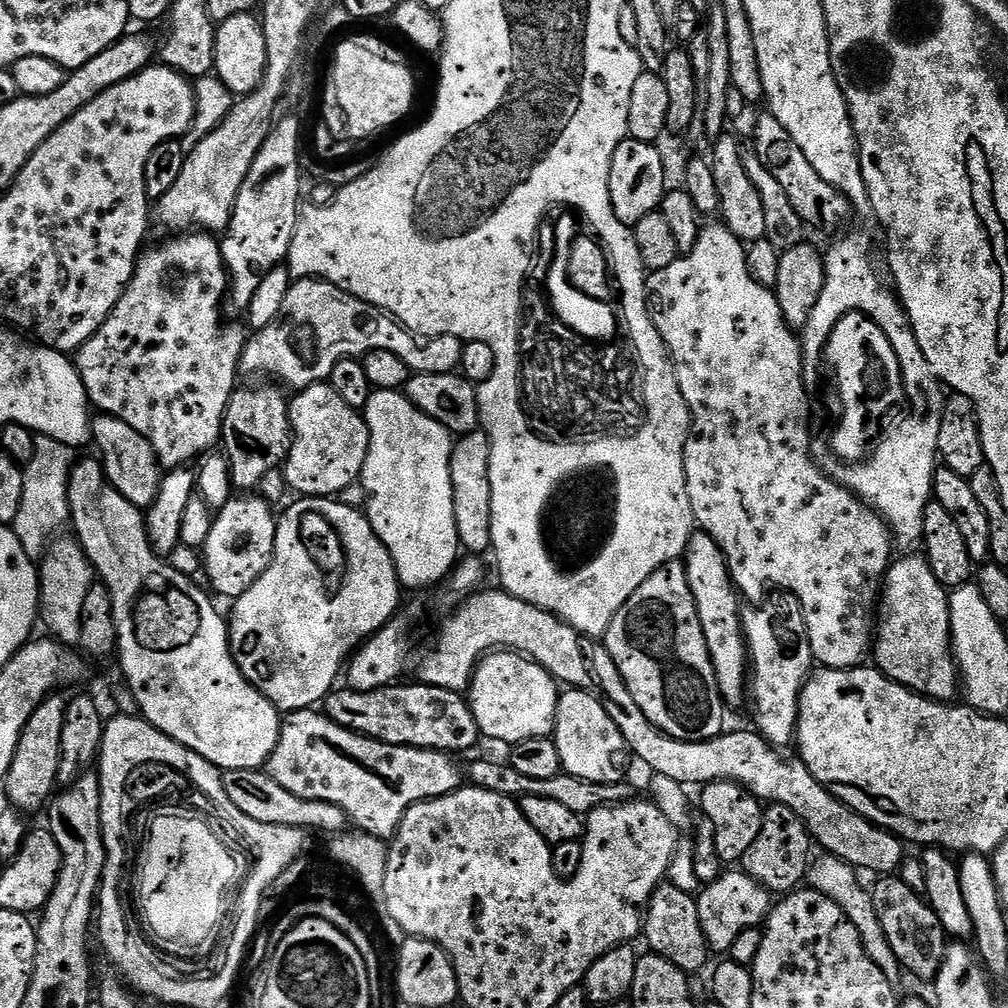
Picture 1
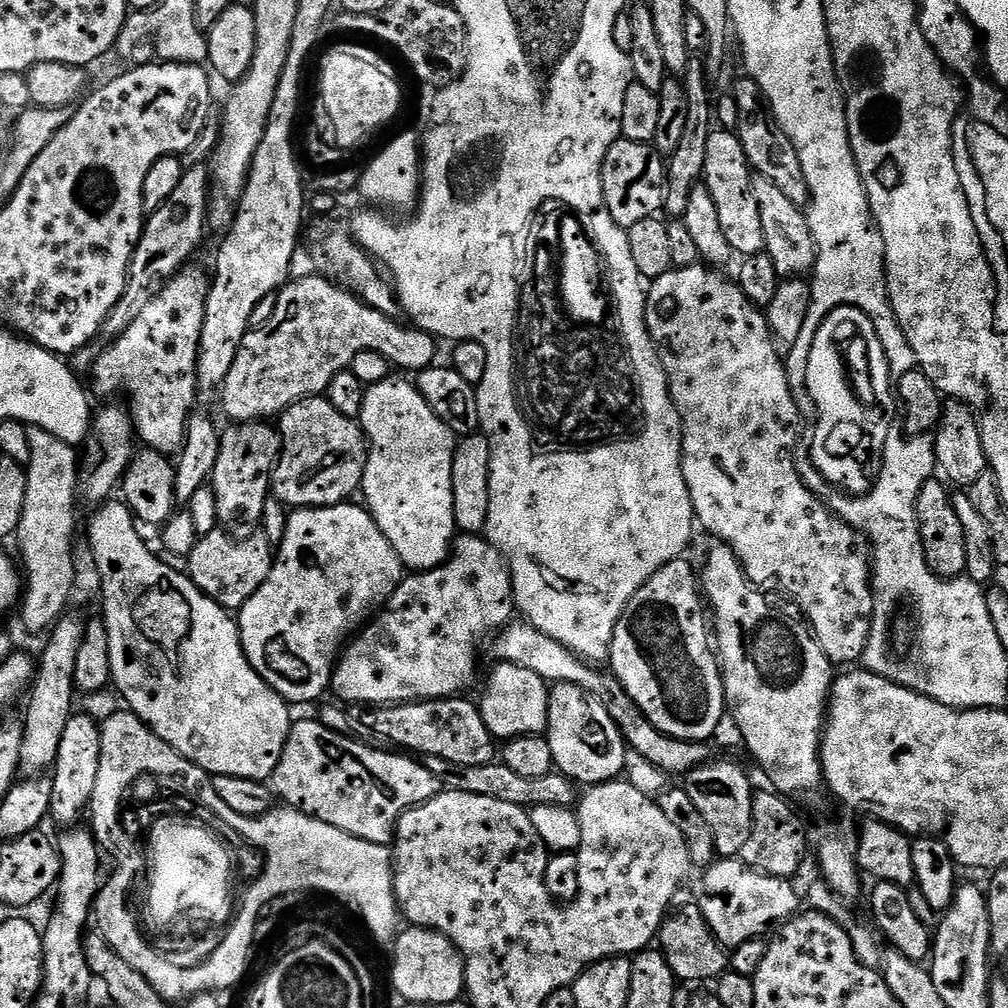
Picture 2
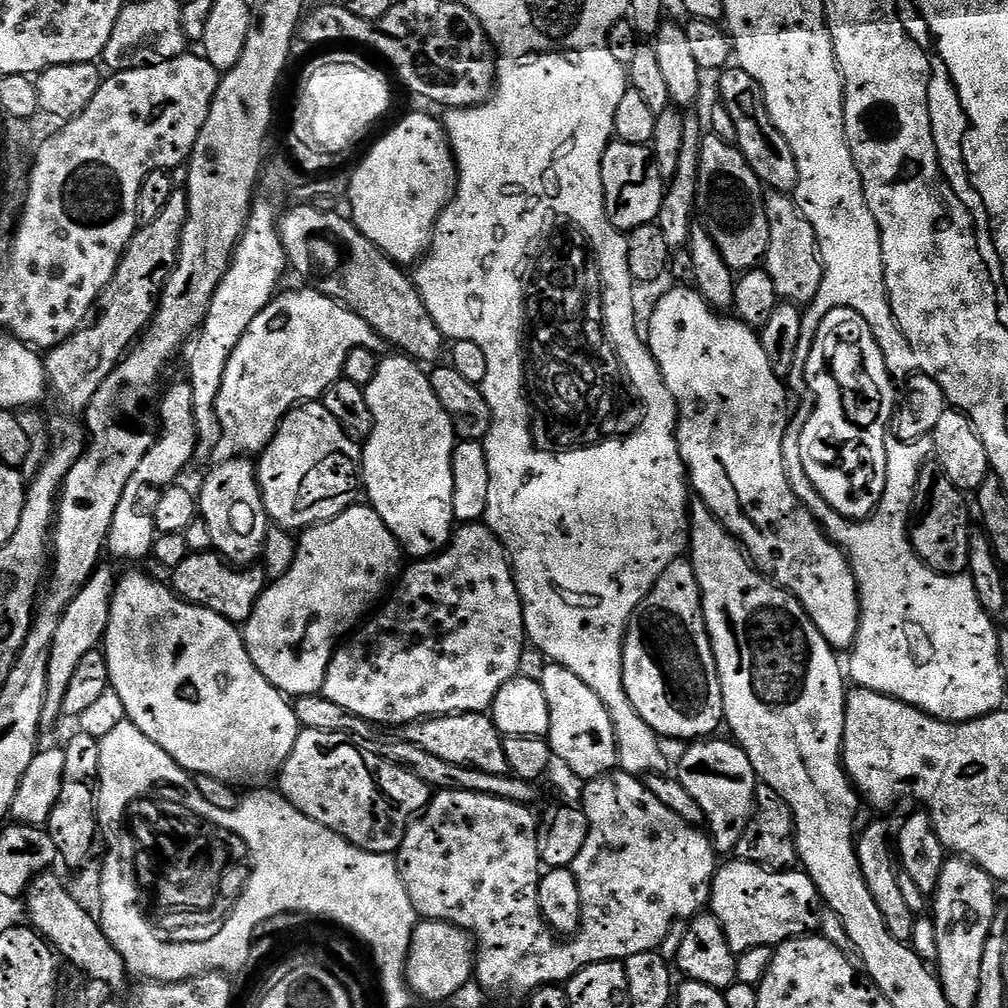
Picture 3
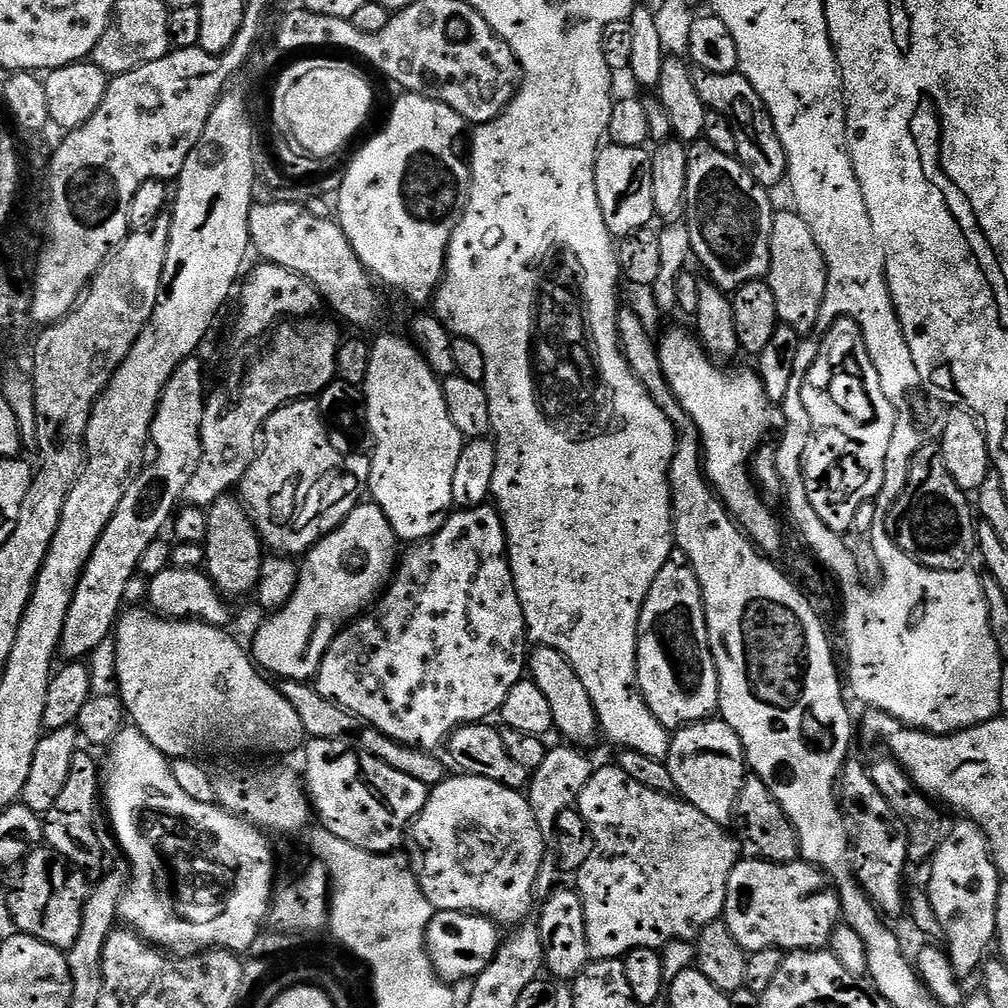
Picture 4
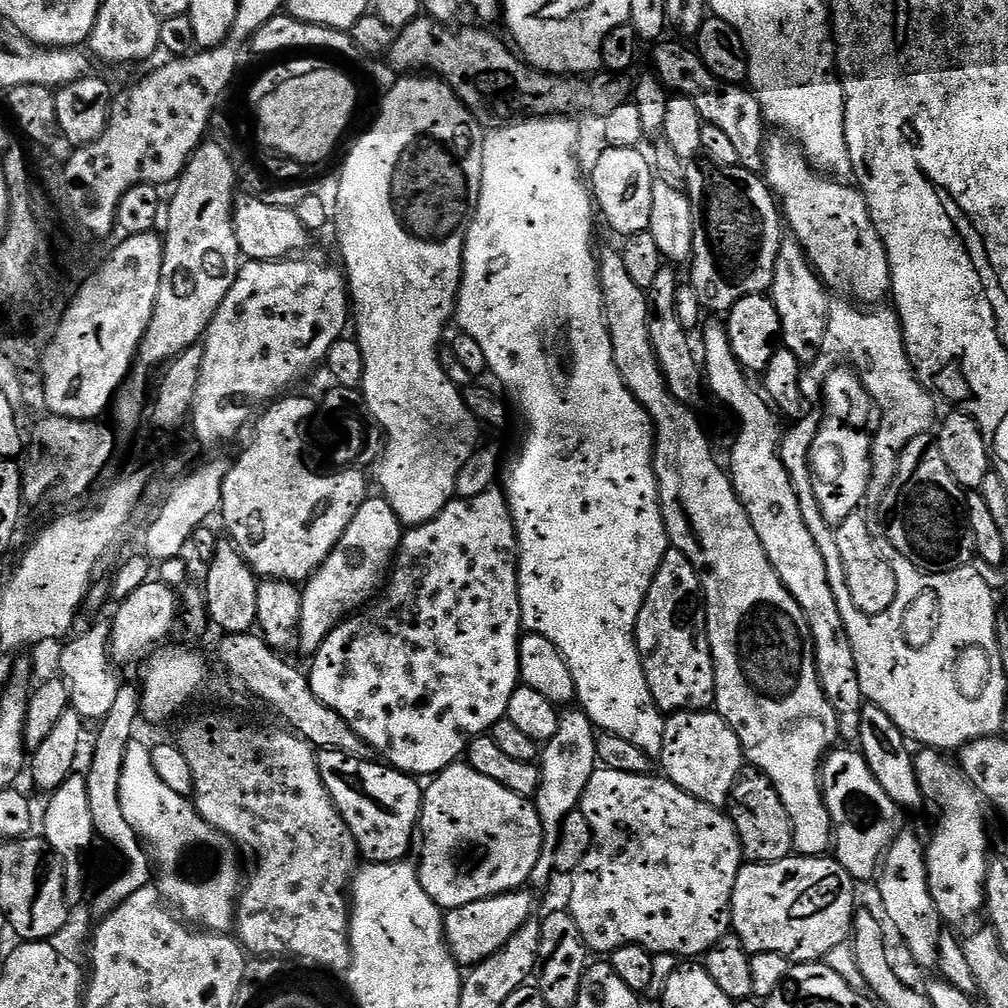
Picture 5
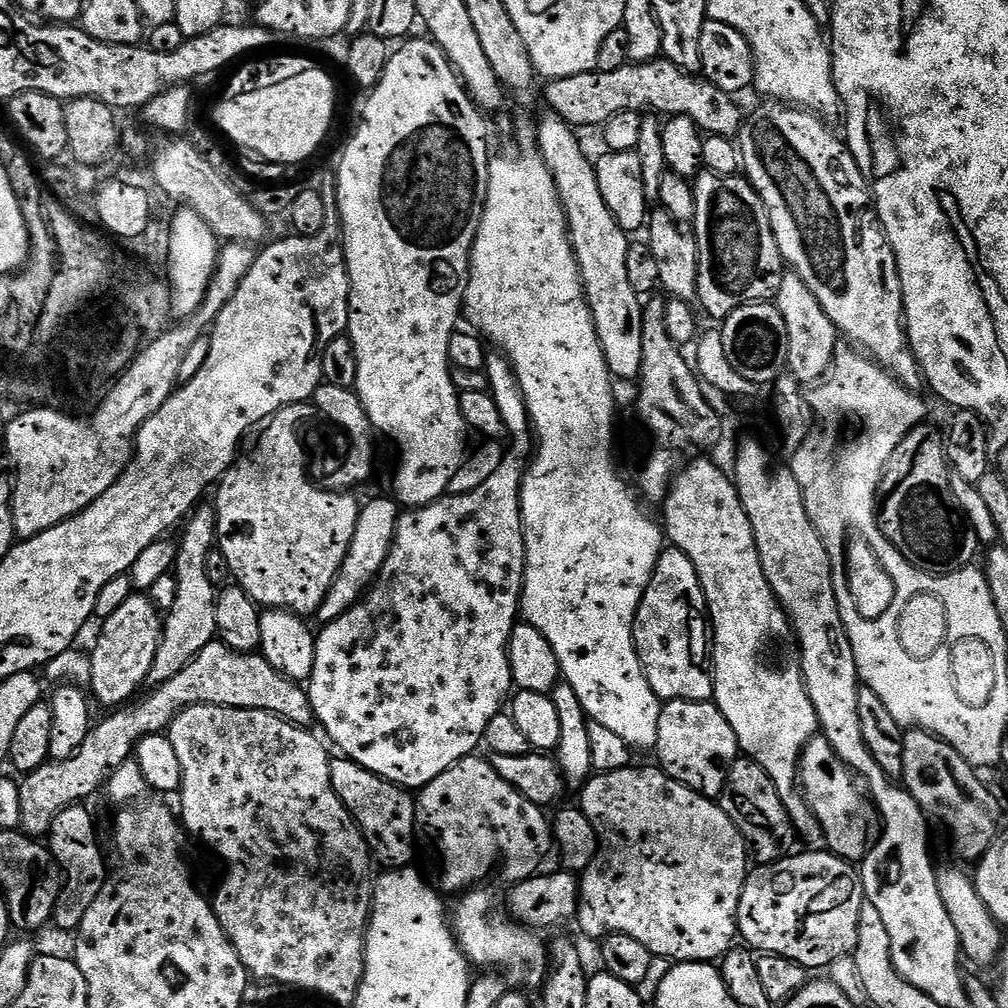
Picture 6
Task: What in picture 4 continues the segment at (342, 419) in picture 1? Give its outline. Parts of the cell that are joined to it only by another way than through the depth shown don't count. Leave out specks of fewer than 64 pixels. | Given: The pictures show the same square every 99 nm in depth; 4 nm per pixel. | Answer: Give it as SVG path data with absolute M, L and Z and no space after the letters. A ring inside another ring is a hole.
M312 398L283 404L278 411L270 414L263 426L262 443L252 458L252 464L240 479L238 496L261 541L273 553L289 558L307 554L323 536L329 536L356 509L363 497L360 495L365 495L372 469L371 459L367 455L359 456L356 452L339 452L332 445L328 431L330 428L320 414L320 405Z

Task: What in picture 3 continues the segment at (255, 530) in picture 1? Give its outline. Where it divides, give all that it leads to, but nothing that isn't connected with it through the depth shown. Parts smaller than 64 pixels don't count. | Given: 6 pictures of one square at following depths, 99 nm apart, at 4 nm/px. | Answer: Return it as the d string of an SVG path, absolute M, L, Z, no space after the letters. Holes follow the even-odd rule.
M212 550L193 552L180 565L171 569L170 587L184 600L200 604L206 610L214 610L214 614L226 618L231 624L243 626L248 623L252 608L266 587L265 573L252 571L256 570L237 570Z

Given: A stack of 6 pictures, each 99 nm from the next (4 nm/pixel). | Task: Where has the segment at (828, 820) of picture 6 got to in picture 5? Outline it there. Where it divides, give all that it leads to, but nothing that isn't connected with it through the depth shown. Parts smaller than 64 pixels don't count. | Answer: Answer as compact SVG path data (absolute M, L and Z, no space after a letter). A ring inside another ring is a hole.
M852 746L840 747L833 747L820 766L820 789L824 791L824 805L834 825L834 859L840 863L842 870L846 870L846 874L852 876L853 880L857 882L875 881L884 853L902 831L902 825L900 825L902 812L892 801L890 794L886 794L886 790L878 786L878 778L874 778L874 770L870 770L863 754Z

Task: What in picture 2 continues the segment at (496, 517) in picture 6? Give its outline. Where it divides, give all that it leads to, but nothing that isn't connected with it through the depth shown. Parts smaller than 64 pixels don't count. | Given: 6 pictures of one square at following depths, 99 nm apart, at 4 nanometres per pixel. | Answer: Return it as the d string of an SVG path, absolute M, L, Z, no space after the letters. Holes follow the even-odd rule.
M457 535L452 554L445 564L431 568L429 572L405 575L379 615L343 649L332 674L331 691L336 691L340 700L368 704L364 706L408 704L412 700L444 700L447 696L460 696L467 693L464 691L476 680L476 651L480 643L499 633L513 616L512 576L499 550L483 535Z

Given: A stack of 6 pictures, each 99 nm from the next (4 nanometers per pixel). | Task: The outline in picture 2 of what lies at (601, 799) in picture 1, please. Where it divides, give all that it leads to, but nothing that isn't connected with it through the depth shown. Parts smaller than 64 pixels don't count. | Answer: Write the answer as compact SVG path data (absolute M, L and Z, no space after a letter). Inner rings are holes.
M425 756L422 763L426 766L426 770L430 770L449 792L482 794L482 798L498 798L498 802L510 802L525 810L538 806L572 808L577 803L577 785L556 770L542 778L521 778L517 772L510 770L510 766L506 766L503 762L493 762L486 766L458 766L458 762L450 762L446 758Z

